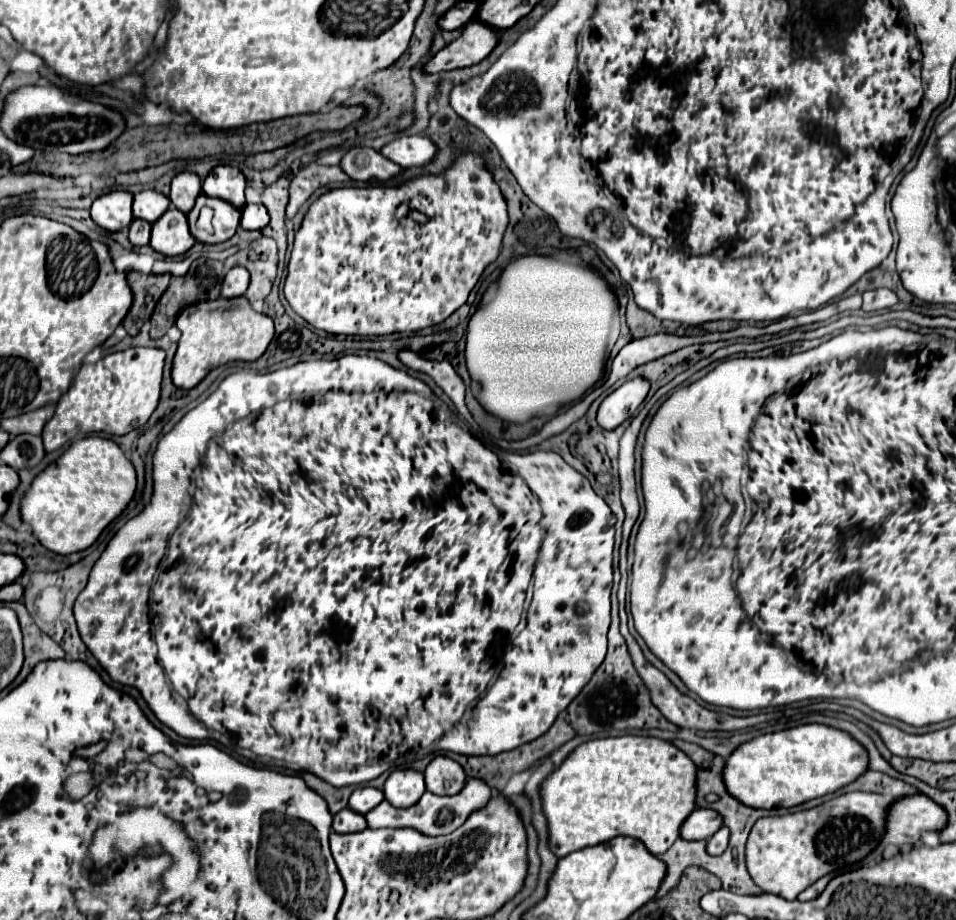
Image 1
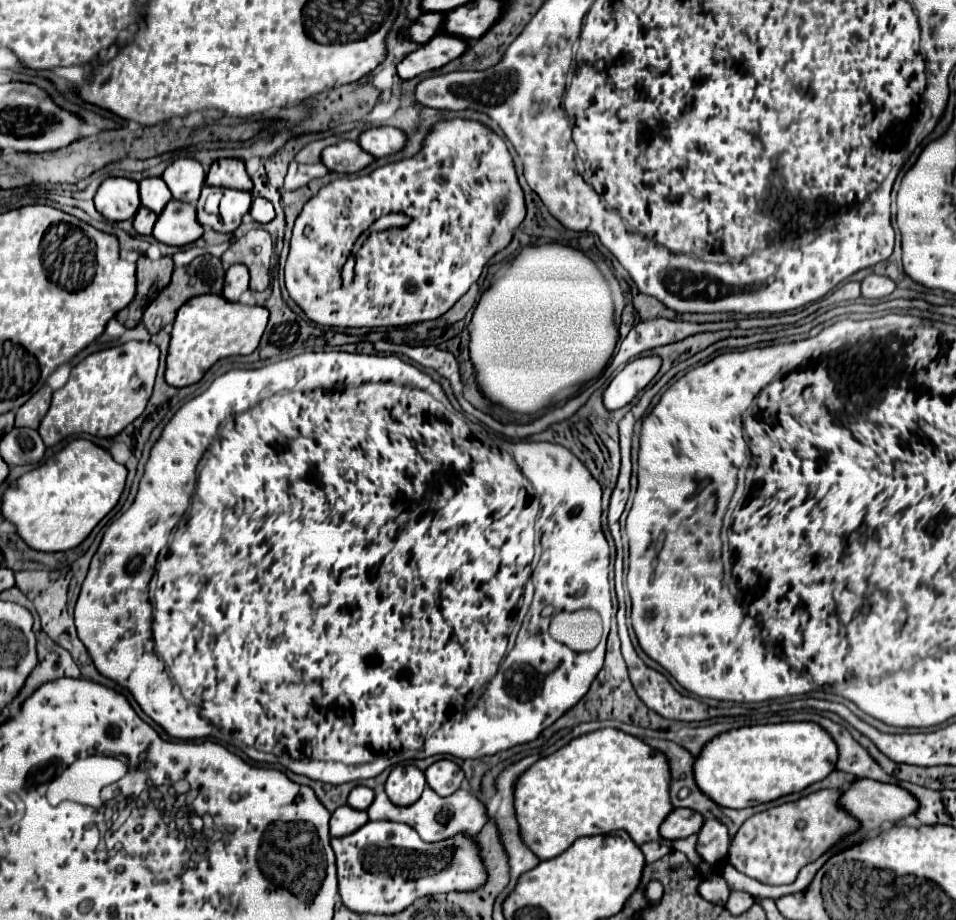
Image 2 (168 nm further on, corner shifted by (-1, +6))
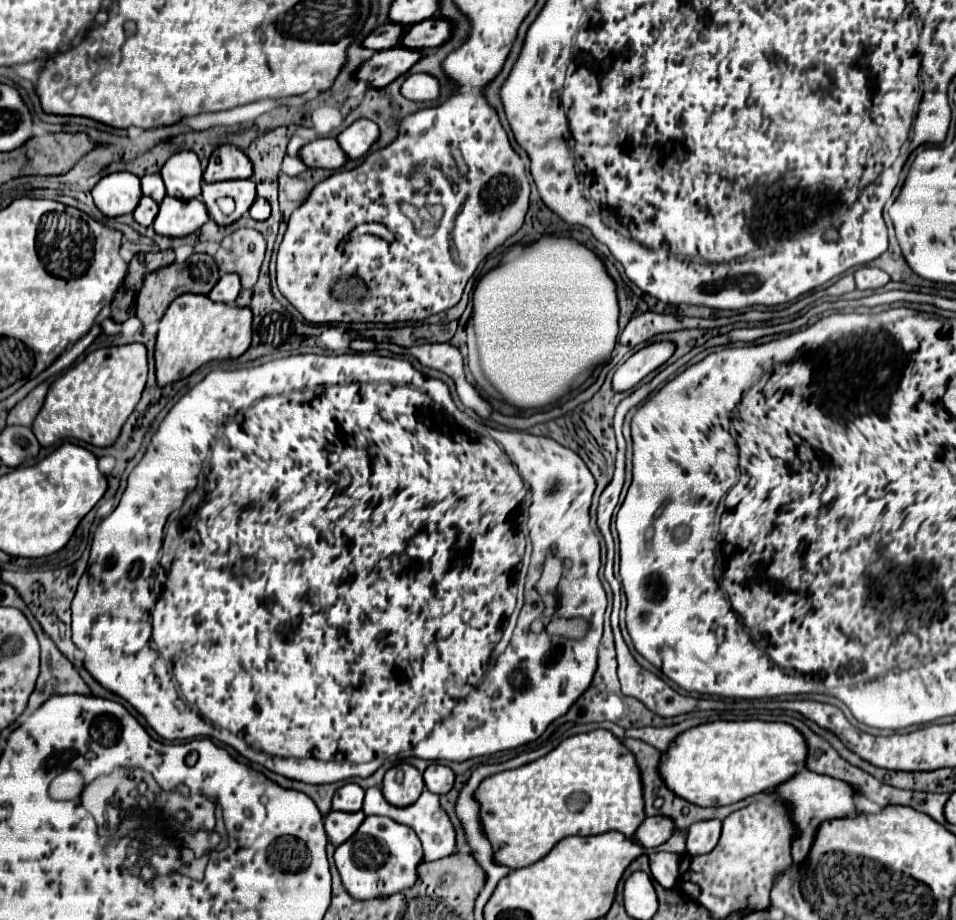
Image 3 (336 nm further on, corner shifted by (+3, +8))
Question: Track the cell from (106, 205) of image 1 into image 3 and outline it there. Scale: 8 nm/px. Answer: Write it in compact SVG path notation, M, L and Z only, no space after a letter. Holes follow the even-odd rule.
M116 172L106 174L92 190L92 198L96 208L110 218L130 214L138 206L142 192L140 192L140 178L130 172Z

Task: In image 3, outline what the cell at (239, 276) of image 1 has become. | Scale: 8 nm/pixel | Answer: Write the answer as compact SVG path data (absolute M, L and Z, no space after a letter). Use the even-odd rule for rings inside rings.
M224 274L218 284L212 288L208 294L210 300L214 302L224 302L224 304L234 304L240 292L240 276L238 274Z

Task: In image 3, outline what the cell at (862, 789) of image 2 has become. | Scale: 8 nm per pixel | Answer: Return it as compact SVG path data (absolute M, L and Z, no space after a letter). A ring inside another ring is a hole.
M802 770L800 774L796 774L796 778L784 782L784 786L778 786L776 794L780 800L784 800L792 806L792 818L796 818L796 824L800 826L800 838L796 838L796 842L792 842L792 858L796 864L802 864L806 860L806 856L810 854L812 842L816 840L818 828L822 822L834 820L834 818L850 818L860 812L856 808L856 798L860 794L854 786L850 786L848 782L842 782L838 778L828 778L824 774L816 774L810 770Z

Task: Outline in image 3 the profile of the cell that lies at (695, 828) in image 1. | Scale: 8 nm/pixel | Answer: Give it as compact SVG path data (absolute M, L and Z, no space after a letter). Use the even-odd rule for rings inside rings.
M652 816L642 822L640 830L636 832L636 840L644 848L656 848L656 846L664 844L674 834L674 830L676 830L676 824L672 818Z

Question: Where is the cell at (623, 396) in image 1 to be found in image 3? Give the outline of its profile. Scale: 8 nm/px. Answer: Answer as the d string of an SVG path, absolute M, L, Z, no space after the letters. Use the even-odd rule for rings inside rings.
M656 342L638 350L614 372L612 390L614 392L632 390L642 378L646 378L650 372L662 366L670 356L672 356L672 342Z

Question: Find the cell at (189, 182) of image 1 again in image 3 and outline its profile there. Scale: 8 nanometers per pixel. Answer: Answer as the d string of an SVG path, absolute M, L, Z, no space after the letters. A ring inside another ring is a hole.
M182 150L174 154L160 170L160 176L166 184L168 196L178 200L192 200L200 196L202 186L202 168L194 152Z

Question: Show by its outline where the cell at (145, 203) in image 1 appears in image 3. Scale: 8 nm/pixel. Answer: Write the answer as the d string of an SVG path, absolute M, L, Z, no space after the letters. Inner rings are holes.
M152 174L152 176L142 178L142 194L152 198L158 204L162 202L162 198L166 196L166 188L164 188L164 182L162 182L160 174Z

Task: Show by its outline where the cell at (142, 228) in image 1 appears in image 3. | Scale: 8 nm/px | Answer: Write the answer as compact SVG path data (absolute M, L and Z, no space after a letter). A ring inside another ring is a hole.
M144 196L144 198L140 200L140 204L136 206L136 210L134 210L134 220L136 220L140 226L148 228L148 226L152 226L156 214L158 214L158 204L152 202L152 198Z

